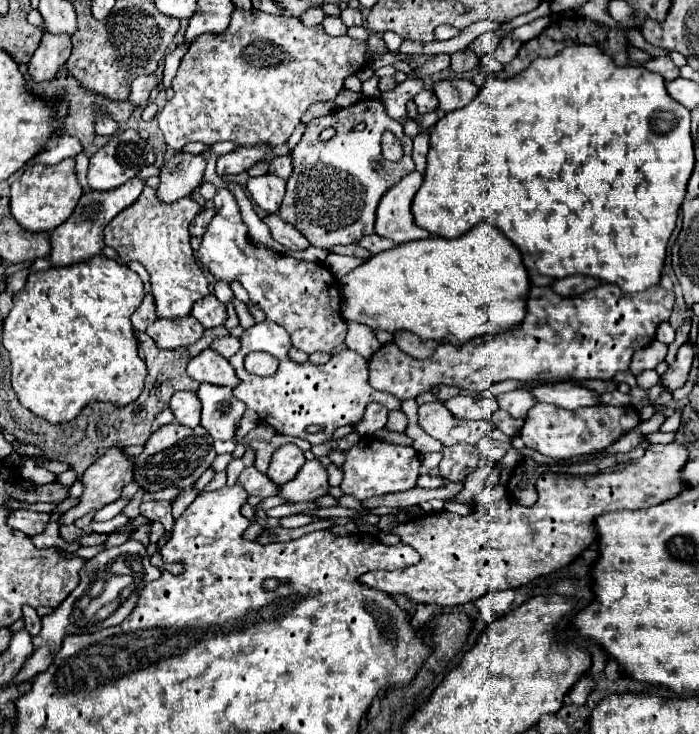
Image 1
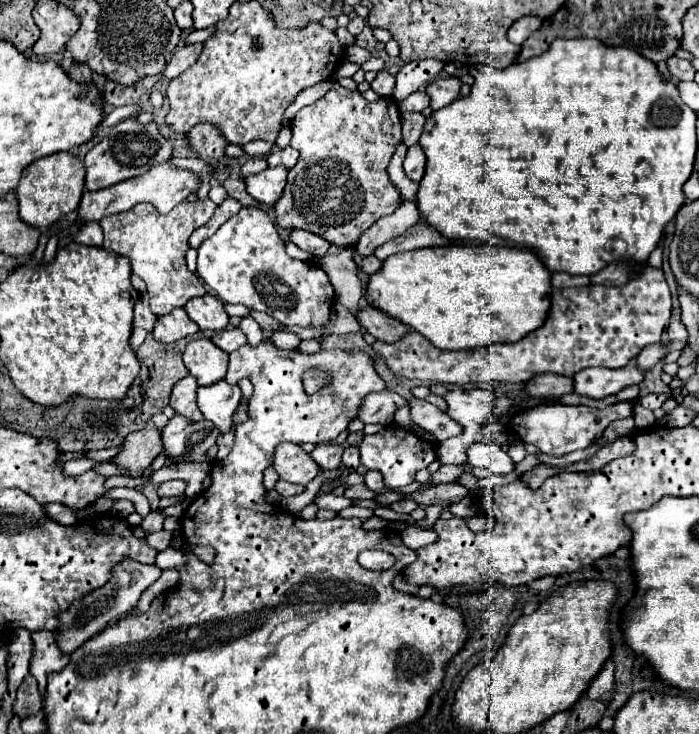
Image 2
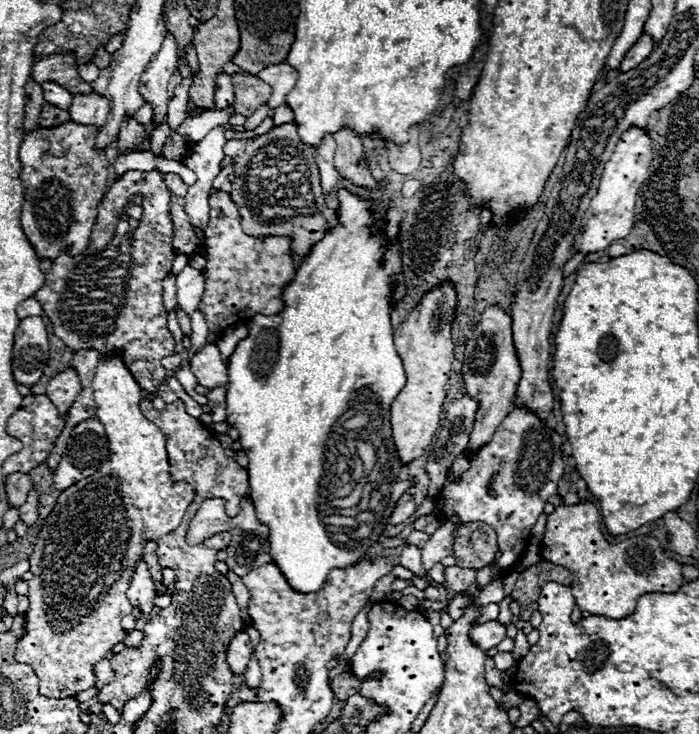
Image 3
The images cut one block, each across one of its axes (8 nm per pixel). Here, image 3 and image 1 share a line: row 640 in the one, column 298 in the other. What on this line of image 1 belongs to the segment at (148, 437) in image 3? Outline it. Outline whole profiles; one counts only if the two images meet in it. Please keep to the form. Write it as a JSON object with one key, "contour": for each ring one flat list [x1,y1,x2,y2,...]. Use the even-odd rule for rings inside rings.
{"contour":[[236,8,232,12,230,26,222,34,202,34,202,38,196,38,196,42,184,54,184,58,180,62,180,68,178,68,178,74,172,80,174,96,160,110,158,124,160,124,160,130,164,132,166,144,170,148,174,148,174,150,182,150,188,142,216,144,216,142,226,142,226,140,230,140,230,142,234,142,238,146,258,146,258,144,280,146,280,144,284,144,290,138,290,134,294,132,294,128,300,124,300,116,308,110,308,106,314,104,314,102,320,102,320,100,334,100,338,96,338,92,344,88,344,80,348,76,356,74,368,62,368,58,370,58,370,54,366,52,366,42,362,42,362,40,356,40,356,38,350,38,350,36,338,36,338,38,328,36,322,26,304,26,300,22,300,18,272,16,272,14,266,14,266,12,256,10,256,8,250,8,250,10]]}

